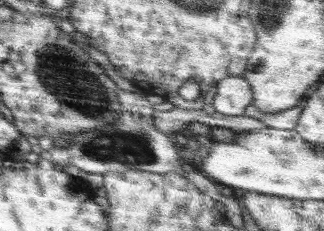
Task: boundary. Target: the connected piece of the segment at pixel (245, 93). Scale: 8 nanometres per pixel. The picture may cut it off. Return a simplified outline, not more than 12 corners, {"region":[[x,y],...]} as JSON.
{"region":[[244,77],[216,83],[209,109],[242,116],[252,104]]}

